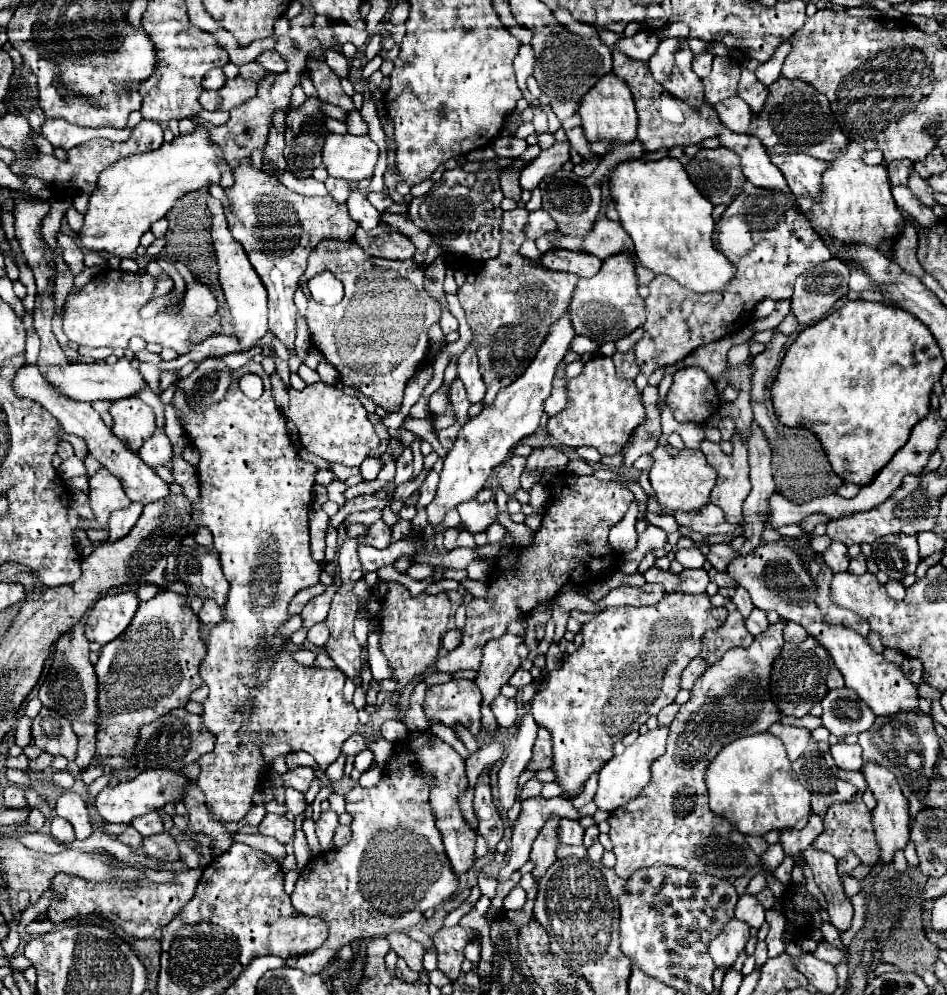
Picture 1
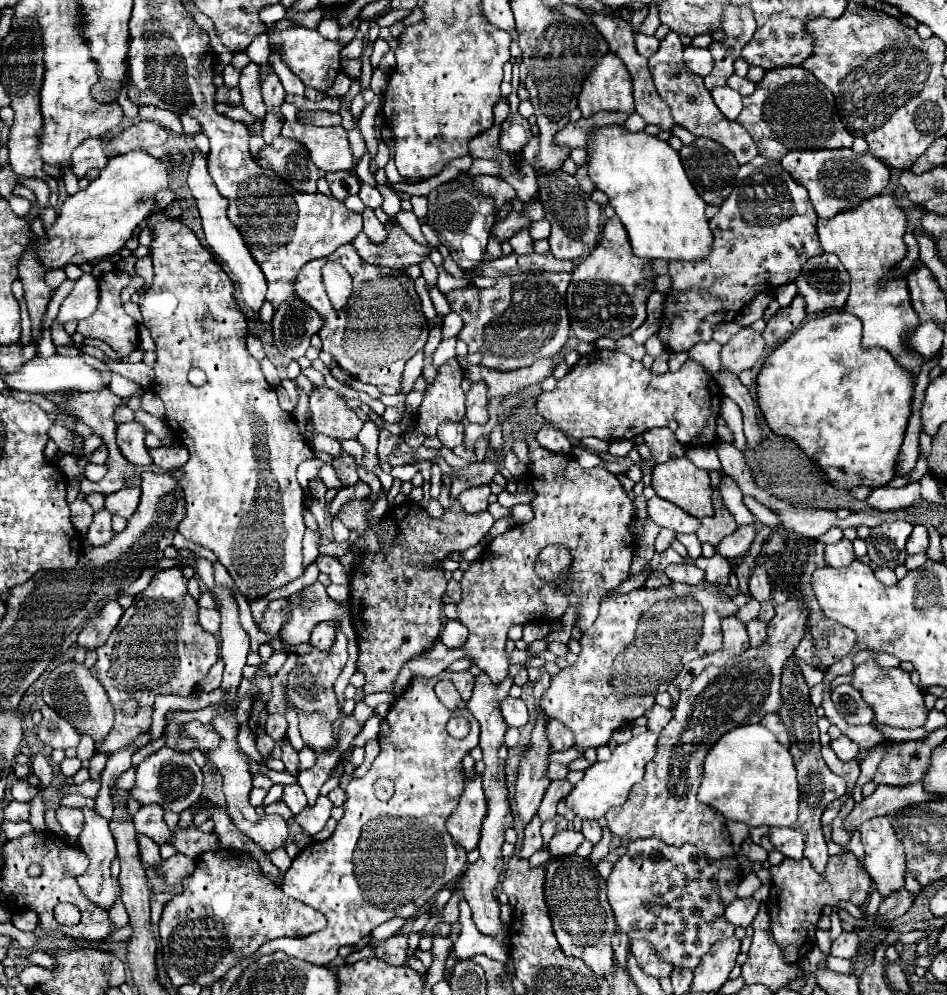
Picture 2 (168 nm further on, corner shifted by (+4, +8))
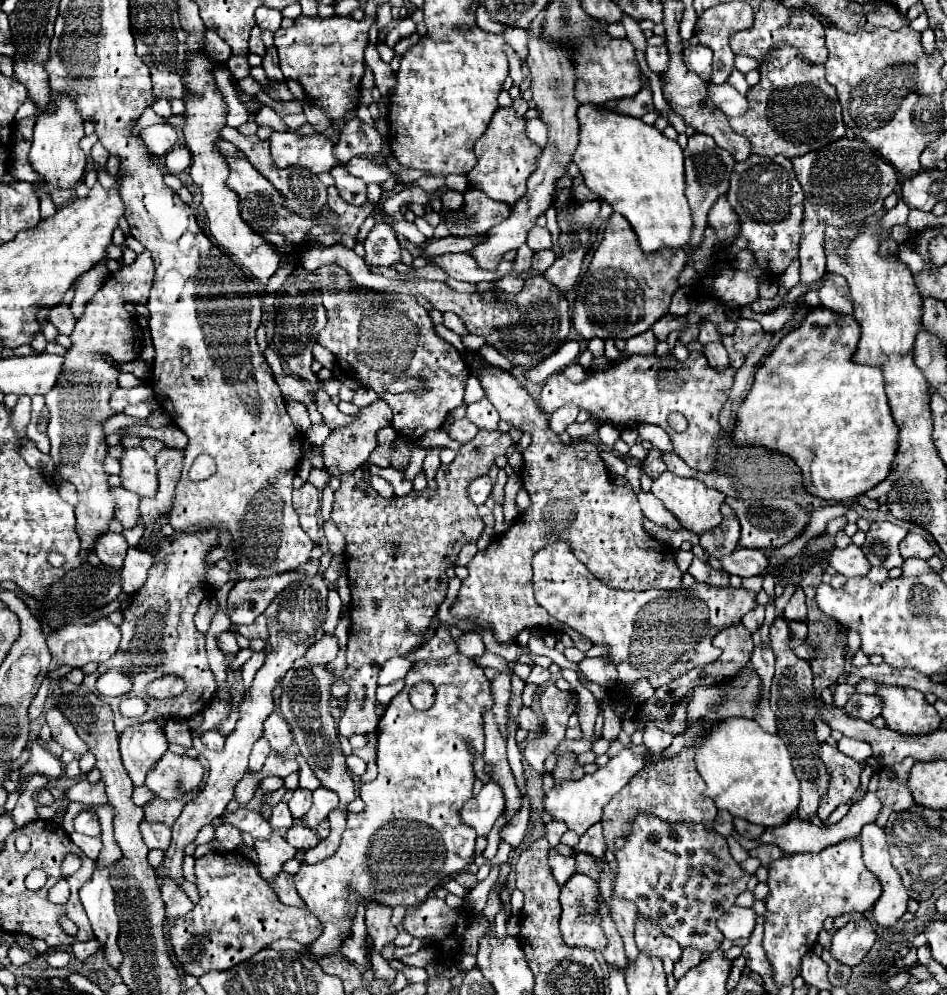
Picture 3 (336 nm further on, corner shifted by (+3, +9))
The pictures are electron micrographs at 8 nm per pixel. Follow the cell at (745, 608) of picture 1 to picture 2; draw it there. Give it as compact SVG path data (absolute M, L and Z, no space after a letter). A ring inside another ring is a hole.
M750 598L740 610L738 610L738 614L736 614L736 618L738 620L742 620L744 624L748 622L748 620L752 620L752 618L756 618L758 616L758 610L760 610L760 604L758 604L758 600L754 600L754 598Z

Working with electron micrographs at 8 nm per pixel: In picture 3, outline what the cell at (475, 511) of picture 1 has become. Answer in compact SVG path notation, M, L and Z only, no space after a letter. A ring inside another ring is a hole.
M483 475L483 477L475 479L475 481L471 481L471 485L469 485L469 497L471 497L471 501L475 505L483 505L489 499L491 489L493 489L493 481L487 475Z

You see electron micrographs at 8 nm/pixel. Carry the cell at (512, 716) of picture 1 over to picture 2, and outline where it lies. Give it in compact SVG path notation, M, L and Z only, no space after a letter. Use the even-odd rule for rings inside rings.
M506 698L502 700L502 718L508 726L524 726L528 722L528 708L520 698Z

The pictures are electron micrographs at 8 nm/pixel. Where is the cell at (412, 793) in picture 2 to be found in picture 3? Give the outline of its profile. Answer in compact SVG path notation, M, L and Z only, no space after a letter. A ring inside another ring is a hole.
M455 653L455 655L447 657L447 659L429 659L429 661L417 661L417 663L413 663L411 671L409 671L407 677L405 677L405 683L407 683L405 689L387 705L387 709L385 709L385 713L383 713L379 725L377 725L377 731L379 731L379 735L377 735L377 737L379 737L379 739L377 739L377 765L379 765L379 775L377 775L375 780L369 781L369 783L363 783L361 789L359 789L359 797L365 801L367 811L365 811L365 813L349 813L349 817L347 817L347 829L345 829L343 839L341 839L341 847L337 849L337 853L335 853L333 857L321 861L321 863L315 863L315 865L303 863L303 865L301 865L301 871L295 875L295 887L297 887L299 895L301 895L301 899L305 901L305 905L307 905L307 907L313 907L313 909L315 909L315 907L321 909L321 911L317 909L317 917L319 917L319 921L323 923L323 935L321 935L315 943L311 943L311 947L309 947L309 953L313 953L313 955L317 955L317 957L335 953L335 951L339 949L339 945L343 943L343 935L345 935L347 931L351 931L351 923L353 923L353 921L349 919L349 915L355 915L355 911L357 911L357 901L359 901L359 899L363 899L365 903L367 903L367 901L377 901L377 903L381 903L381 905L389 905L389 907L397 907L397 905L415 907L415 905L423 903L423 899L427 899L427 895L429 895L435 887L439 887L447 877L455 877L457 873L465 871L467 865L473 861L473 855L475 855L475 839L477 839L477 835L475 835L473 827L467 827L467 825L461 823L459 811L461 811L463 803L465 803L467 799L473 797L473 793L471 793L473 783L475 783L473 761L483 753L483 739L485 739L485 737L483 737L483 711L485 711L487 707L493 707L491 681L485 677L483 669L481 669L473 659L469 659L467 655ZM421 681L429 681L429 683L435 687L435 703L433 703L431 709L427 709L427 711L417 711L417 709L409 703L409 691L411 691L411 687L417 685L417 683L421 683Z

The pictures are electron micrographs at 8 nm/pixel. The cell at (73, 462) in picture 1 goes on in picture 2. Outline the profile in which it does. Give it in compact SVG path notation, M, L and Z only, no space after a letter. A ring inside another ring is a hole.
M86 464L84 474L86 474L86 478L88 478L88 480L98 482L98 480L100 480L100 478L106 474L106 466L98 466L98 464Z

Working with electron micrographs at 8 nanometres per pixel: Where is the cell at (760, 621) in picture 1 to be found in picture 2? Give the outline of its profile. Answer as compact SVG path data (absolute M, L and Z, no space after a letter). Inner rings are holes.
M760 618L750 620L750 624L746 624L748 628L748 636L750 636L750 646L760 646L766 638L766 622L762 622Z

